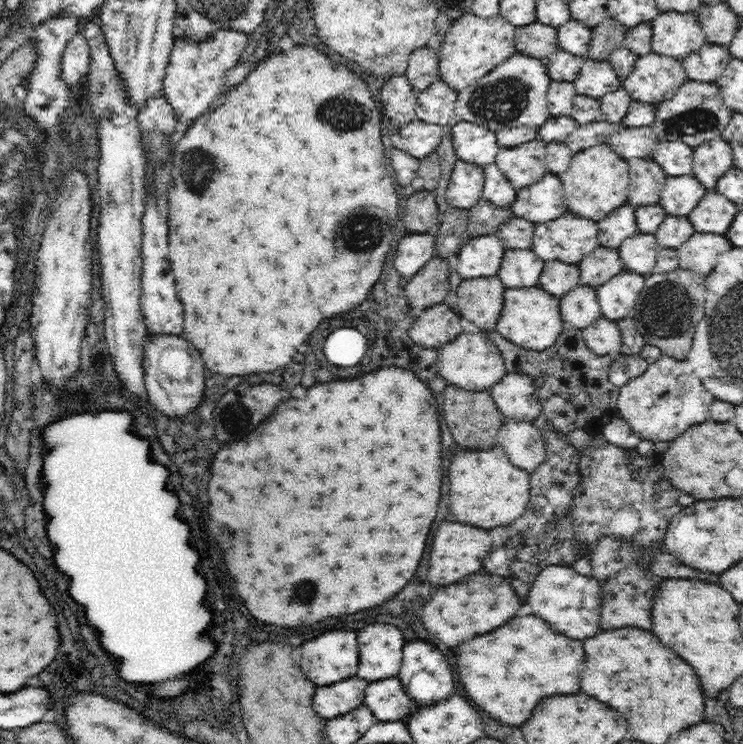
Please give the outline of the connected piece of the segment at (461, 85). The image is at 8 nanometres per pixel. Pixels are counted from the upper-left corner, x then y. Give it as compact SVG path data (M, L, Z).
M471 12L464 13L449 26L448 34L445 34L446 38L441 46L442 50L438 52L440 78L456 92L477 84L476 80L480 80L498 64L502 64L512 54L516 54L514 48L516 28L518 27L505 20L500 12L485 19Z

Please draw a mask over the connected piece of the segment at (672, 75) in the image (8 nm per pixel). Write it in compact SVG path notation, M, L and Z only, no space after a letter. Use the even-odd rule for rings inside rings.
M651 51L637 59L632 72L623 82L623 88L633 100L656 105L674 97L687 80L680 61Z

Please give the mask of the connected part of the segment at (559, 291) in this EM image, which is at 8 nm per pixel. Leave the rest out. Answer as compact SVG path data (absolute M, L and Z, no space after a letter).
M560 260L545 261L539 284L546 292L560 298L579 285L580 269L577 264L568 264Z

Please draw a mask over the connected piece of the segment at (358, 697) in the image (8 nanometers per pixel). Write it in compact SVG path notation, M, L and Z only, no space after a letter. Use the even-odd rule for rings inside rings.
M356 674L328 686L317 686L313 696L313 707L324 720L345 715L364 703L368 683Z

